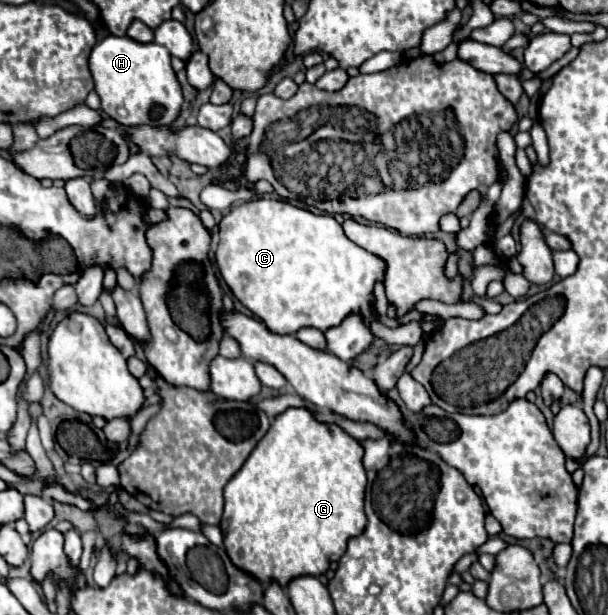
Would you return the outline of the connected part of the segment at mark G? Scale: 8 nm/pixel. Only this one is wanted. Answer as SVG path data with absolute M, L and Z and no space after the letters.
M290 408L276 416L266 436L224 488L220 530L224 534L224 548L230 560L234 560L242 572L250 572L256 580L264 584L278 580L282 588L286 588L292 578L324 574L330 562L340 560L342 552L346 552L348 540L366 528L366 472L362 456L364 450L358 440L338 426L314 420L314 416L304 408Z

